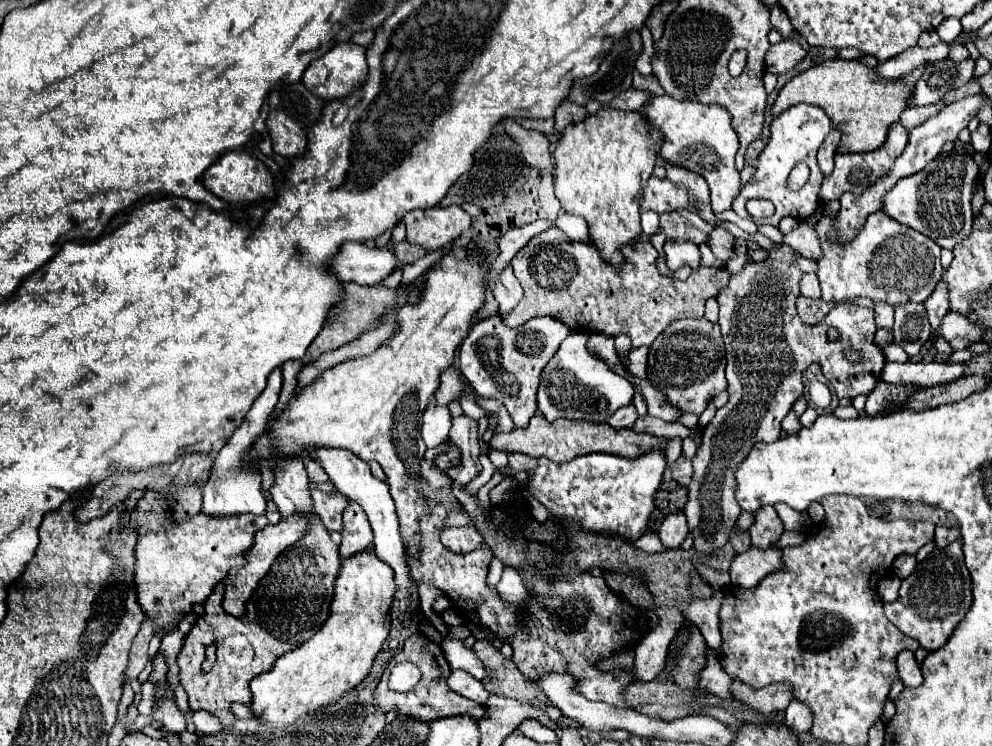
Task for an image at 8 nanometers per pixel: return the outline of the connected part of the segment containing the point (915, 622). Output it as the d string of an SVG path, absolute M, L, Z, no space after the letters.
M955 540L947 548L935 548L925 558L925 562L917 564L915 572L903 580L899 600L885 604L887 618L897 624L905 636L915 638L929 652L941 648L947 642L951 630L965 618L973 602L971 576L963 562L961 546L963 542Z

